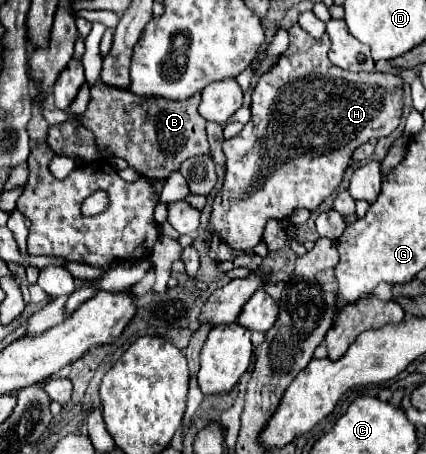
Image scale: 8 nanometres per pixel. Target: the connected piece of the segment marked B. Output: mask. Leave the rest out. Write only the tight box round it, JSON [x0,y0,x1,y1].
[79,82,209,180]

